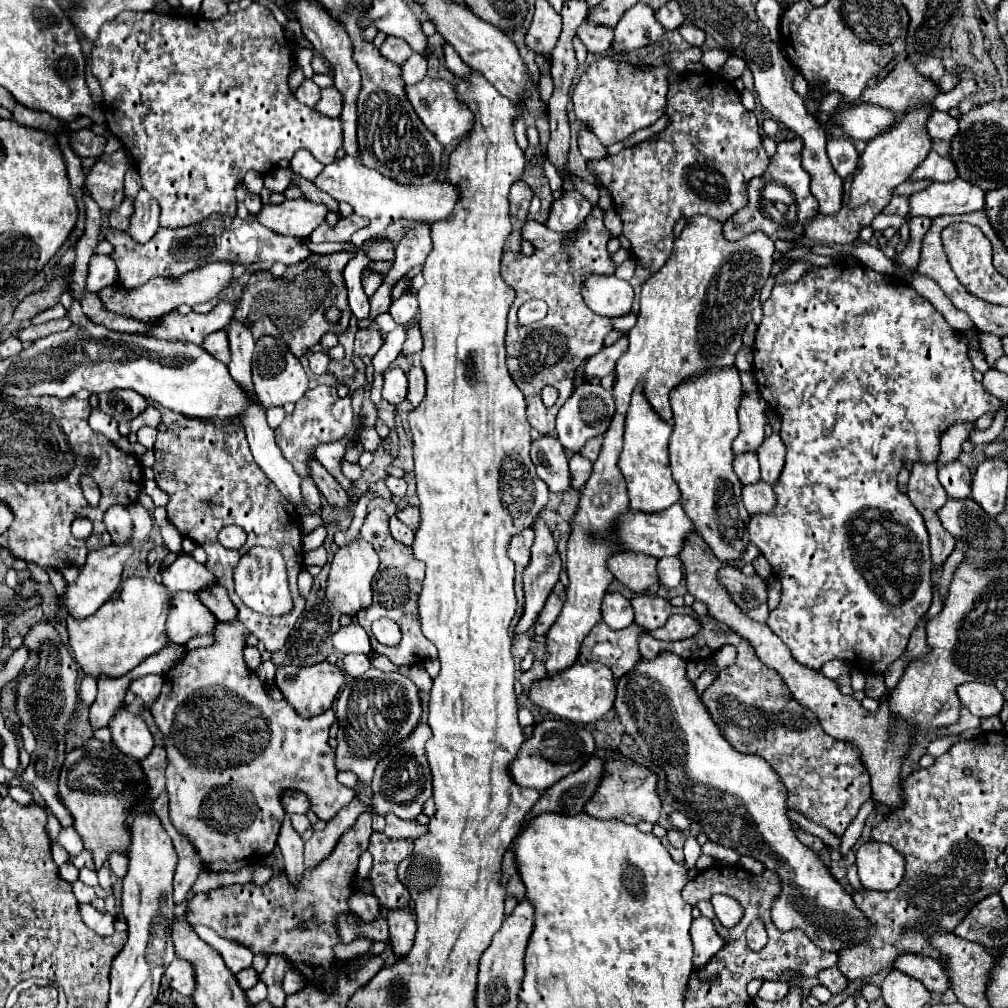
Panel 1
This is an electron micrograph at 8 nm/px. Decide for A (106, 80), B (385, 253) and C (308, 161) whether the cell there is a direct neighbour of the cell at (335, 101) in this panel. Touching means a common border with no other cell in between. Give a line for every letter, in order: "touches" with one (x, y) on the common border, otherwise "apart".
A: touches (324, 114)
B: apart
C: apart

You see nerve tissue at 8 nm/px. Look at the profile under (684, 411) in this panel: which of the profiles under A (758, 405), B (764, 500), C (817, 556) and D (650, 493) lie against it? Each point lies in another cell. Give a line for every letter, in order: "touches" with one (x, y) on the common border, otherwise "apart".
A: touches (738, 424)
B: touches (743, 502)
C: touches (748, 530)
D: touches (670, 466)

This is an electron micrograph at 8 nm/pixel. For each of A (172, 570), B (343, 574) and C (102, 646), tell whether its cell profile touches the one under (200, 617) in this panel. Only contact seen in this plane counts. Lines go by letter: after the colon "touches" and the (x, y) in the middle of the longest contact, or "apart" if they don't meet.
A: touches (184, 591)
B: apart
C: touches (166, 618)

